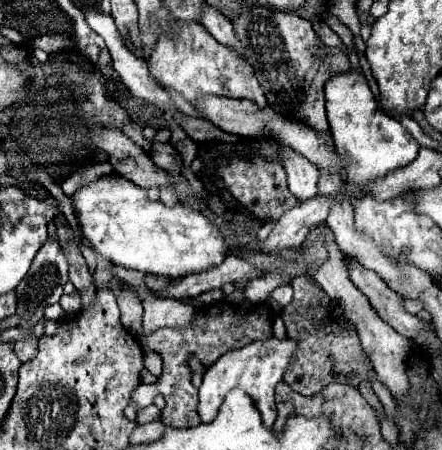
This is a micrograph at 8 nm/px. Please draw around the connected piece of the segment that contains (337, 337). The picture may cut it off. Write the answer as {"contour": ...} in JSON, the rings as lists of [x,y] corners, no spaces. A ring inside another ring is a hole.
{"contour":[[[297,277],[291,281],[291,285],[293,285],[295,295],[293,295],[293,301],[287,307],[283,307],[281,319],[285,321],[287,337],[297,343],[297,349],[293,353],[287,373],[283,375],[283,381],[287,381],[287,385],[293,391],[307,395],[307,397],[319,393],[325,385],[333,381],[349,383],[353,387],[357,387],[363,379],[371,381],[373,373],[363,355],[357,331],[341,315],[341,307],[335,305],[325,295],[325,291],[321,291],[321,287],[317,287],[309,277]],[[313,307],[323,307],[327,311],[327,317],[321,321],[319,319],[315,321]]]}

